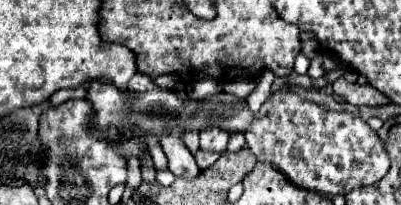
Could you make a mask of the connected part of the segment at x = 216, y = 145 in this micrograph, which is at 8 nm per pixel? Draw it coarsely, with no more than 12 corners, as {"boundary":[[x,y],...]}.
{"boundary":[[220,126],[200,132],[200,148],[224,152],[230,134]]}

